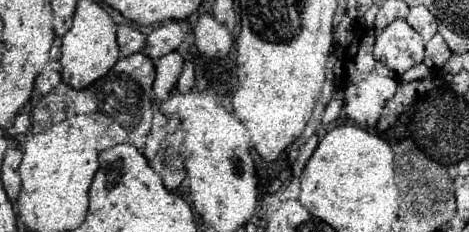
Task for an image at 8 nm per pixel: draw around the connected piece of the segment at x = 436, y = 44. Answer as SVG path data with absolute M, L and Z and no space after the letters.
M434 35L432 39L426 41L426 57L424 57L424 63L428 67L442 67L450 57L450 49L448 45L444 43L442 35Z

